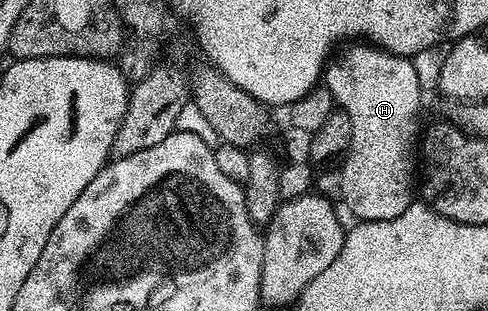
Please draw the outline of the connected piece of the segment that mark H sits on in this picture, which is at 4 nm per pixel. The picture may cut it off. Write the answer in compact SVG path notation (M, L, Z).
M357 41L350 51L334 54L324 72L323 83L333 94L333 102L340 110L351 117L351 145L349 154L344 156L341 167L341 195L345 198L345 207L354 215L354 220L370 223L387 221L399 217L415 202L415 163L413 155L419 151L419 127L417 114L421 111L423 90L416 75L413 59L396 55L374 47L368 41Z

